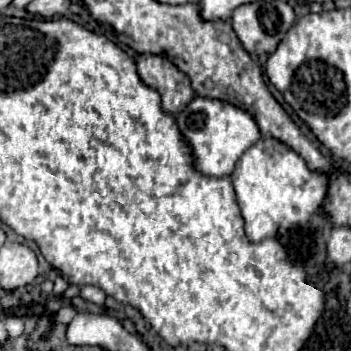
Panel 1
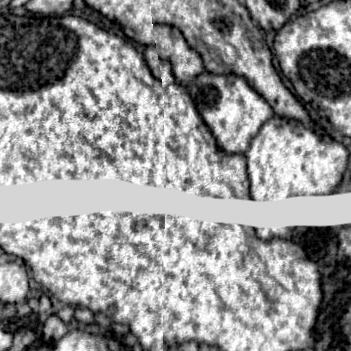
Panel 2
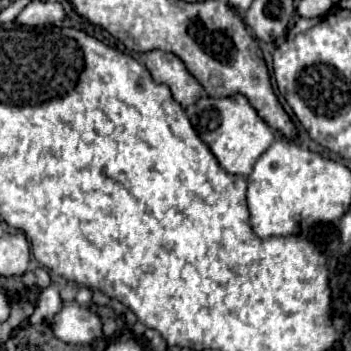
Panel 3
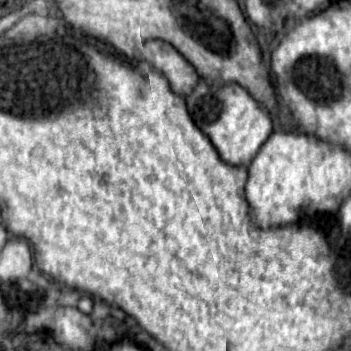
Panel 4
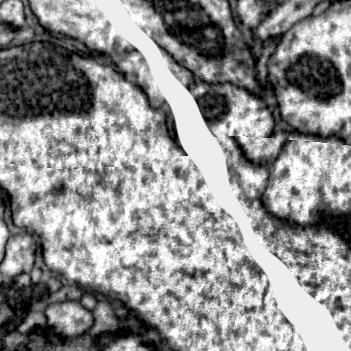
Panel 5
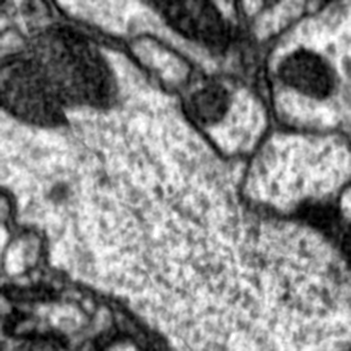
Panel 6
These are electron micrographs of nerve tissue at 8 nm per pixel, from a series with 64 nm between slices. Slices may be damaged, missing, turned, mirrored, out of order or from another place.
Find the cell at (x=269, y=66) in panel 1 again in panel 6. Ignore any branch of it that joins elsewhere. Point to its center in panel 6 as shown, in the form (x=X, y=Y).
(x=331, y=71)

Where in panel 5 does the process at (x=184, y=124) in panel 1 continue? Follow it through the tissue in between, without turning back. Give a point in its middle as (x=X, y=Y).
(x=240, y=121)

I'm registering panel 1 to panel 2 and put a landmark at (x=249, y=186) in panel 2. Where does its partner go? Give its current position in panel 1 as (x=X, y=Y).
(x=239, y=206)

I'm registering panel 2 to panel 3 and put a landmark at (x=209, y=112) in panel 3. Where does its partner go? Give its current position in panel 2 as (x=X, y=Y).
(x=209, y=87)

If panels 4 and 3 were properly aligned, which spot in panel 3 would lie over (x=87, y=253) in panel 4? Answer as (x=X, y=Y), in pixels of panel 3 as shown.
(x=86, y=245)

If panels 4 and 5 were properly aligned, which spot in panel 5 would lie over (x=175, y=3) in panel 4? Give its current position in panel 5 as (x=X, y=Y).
(x=168, y=9)

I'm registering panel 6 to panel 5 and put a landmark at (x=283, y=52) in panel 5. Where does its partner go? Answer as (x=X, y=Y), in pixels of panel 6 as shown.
(x=282, y=49)

